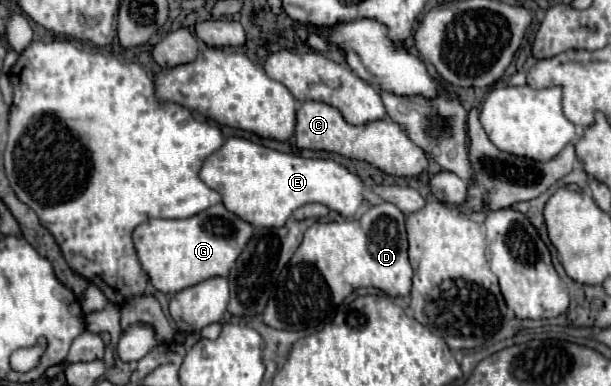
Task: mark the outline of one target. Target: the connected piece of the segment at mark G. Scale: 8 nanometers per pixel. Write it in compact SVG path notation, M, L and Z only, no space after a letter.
M222 203L188 219L148 219L134 229L134 249L154 289L174 295L210 277L228 277L236 257L252 237L252 225L230 213Z

